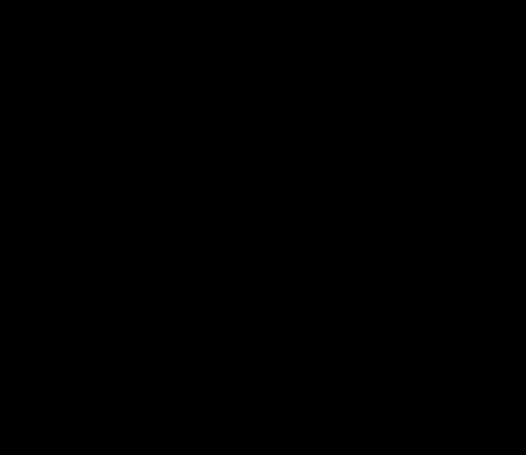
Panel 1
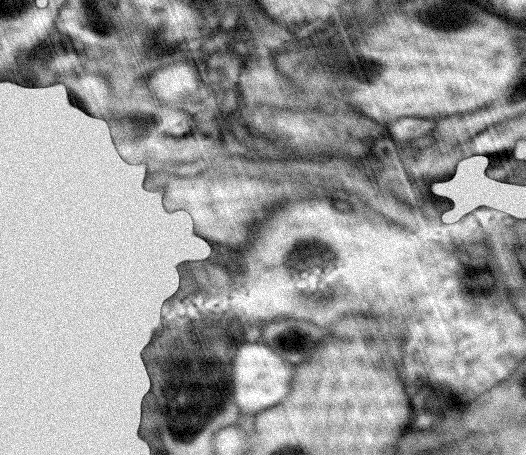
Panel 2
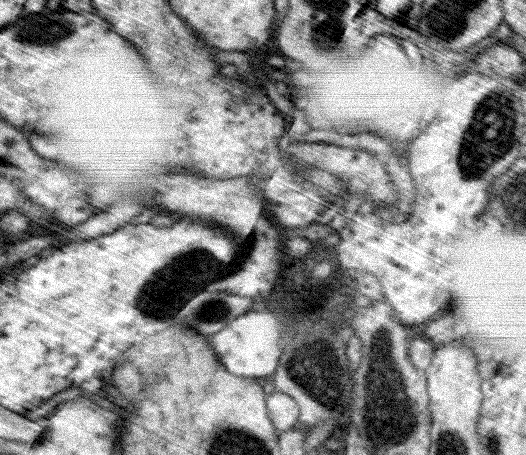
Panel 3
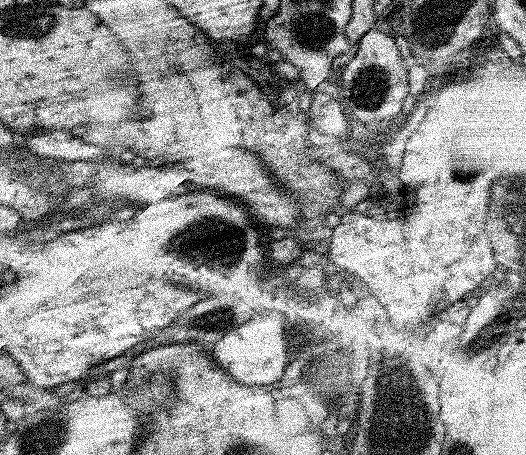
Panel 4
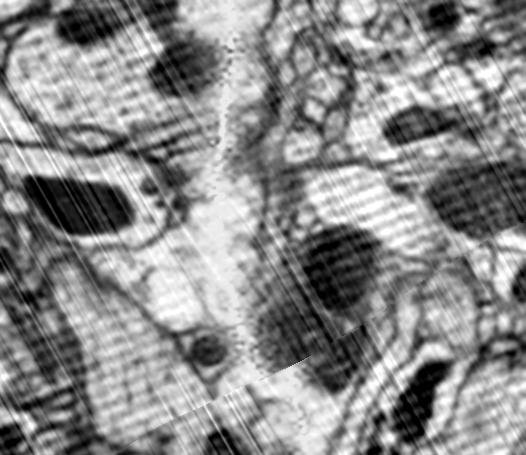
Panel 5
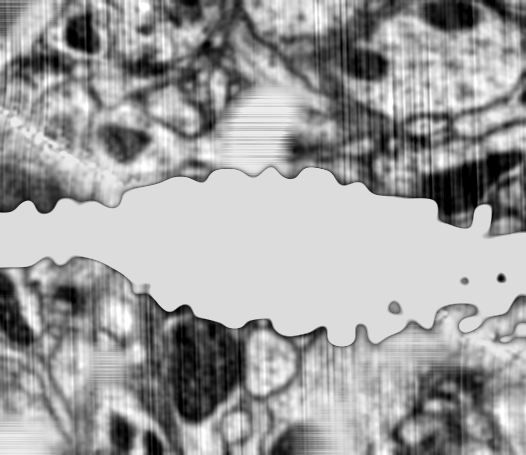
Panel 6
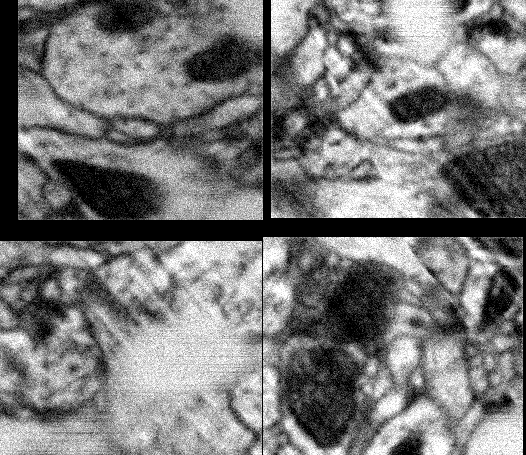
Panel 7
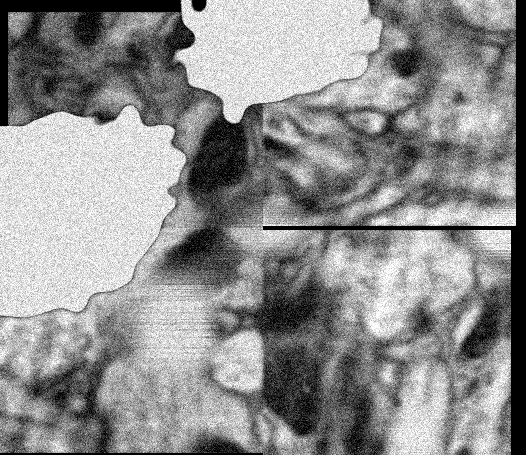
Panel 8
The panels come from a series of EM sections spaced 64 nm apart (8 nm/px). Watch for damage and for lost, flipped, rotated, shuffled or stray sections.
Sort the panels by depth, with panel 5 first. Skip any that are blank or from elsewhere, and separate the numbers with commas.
5, 7, 6, 2, 8, 3, 4

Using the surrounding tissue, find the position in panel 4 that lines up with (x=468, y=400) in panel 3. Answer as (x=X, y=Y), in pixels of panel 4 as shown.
(x=479, y=406)

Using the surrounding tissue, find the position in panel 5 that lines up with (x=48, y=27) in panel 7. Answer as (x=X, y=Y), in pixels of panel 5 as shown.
(x=5, y=38)

